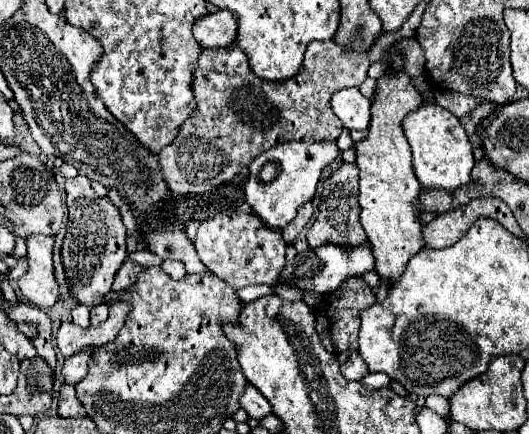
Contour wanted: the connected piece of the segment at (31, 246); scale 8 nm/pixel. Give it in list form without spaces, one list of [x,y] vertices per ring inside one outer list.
[[[36,234],[26,238],[30,270],[18,280],[18,288],[22,296],[36,304],[38,308],[49,308],[60,300],[58,282],[54,278],[52,266],[52,246],[54,238]]]

